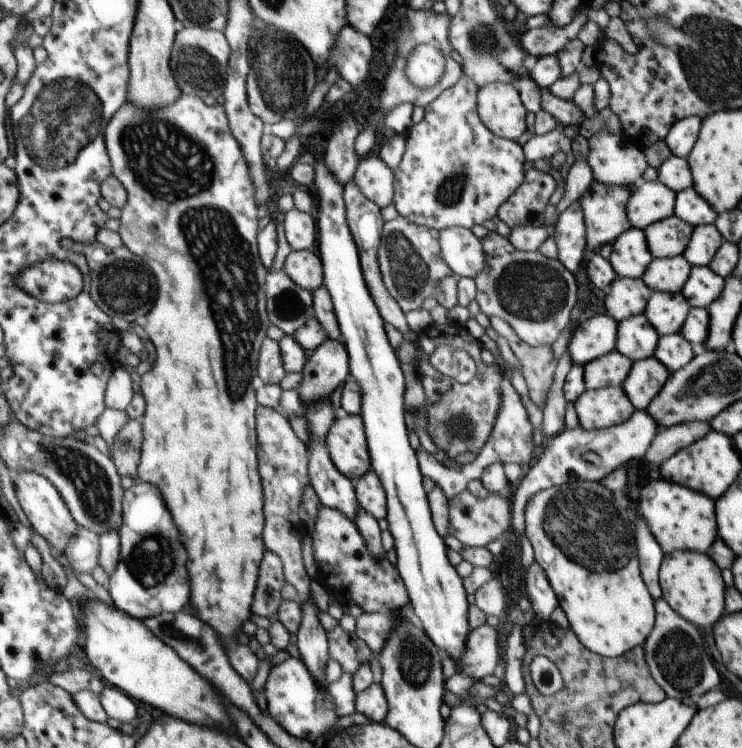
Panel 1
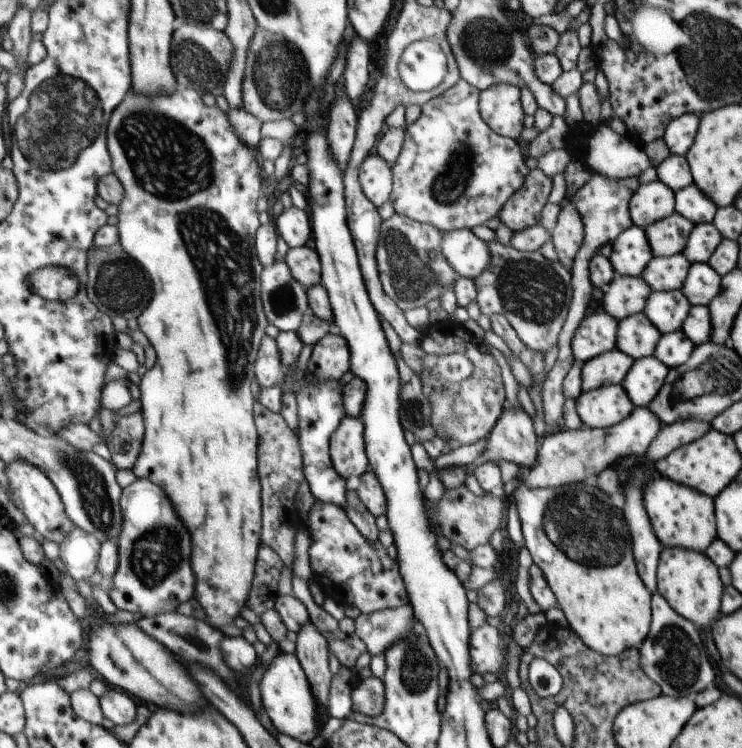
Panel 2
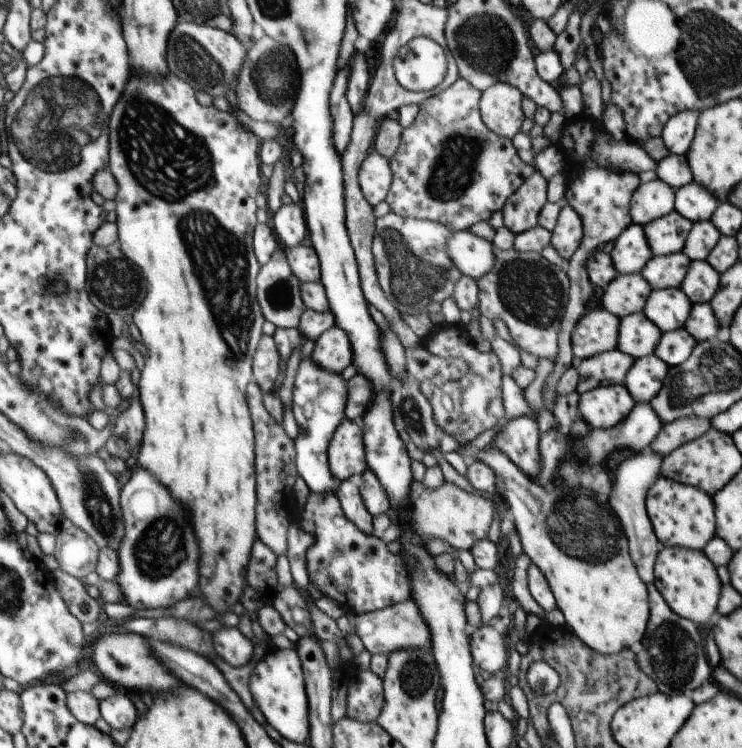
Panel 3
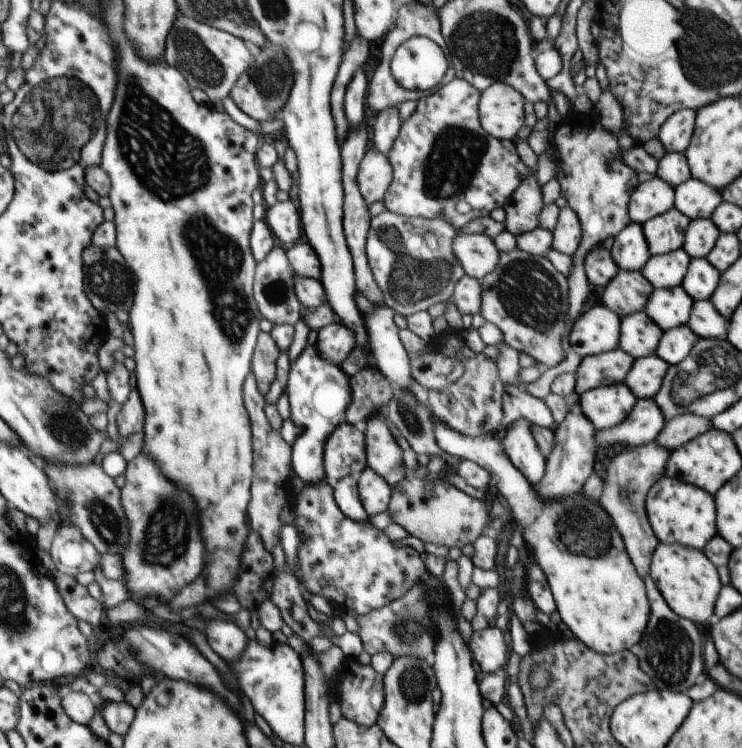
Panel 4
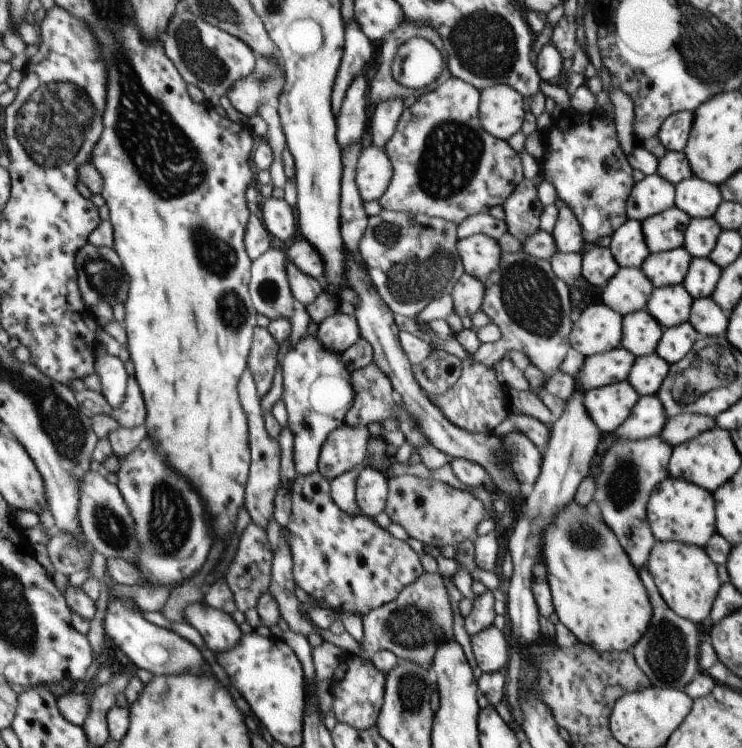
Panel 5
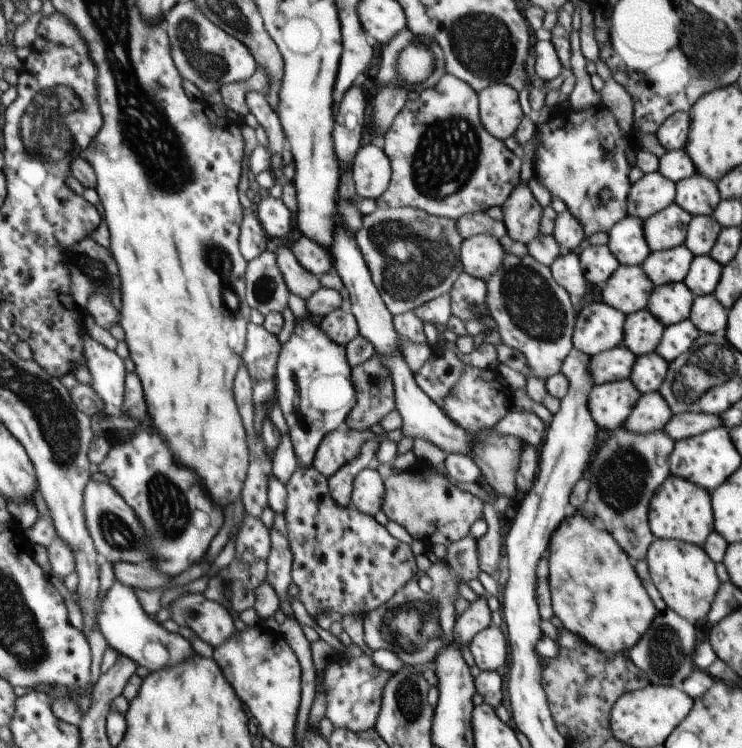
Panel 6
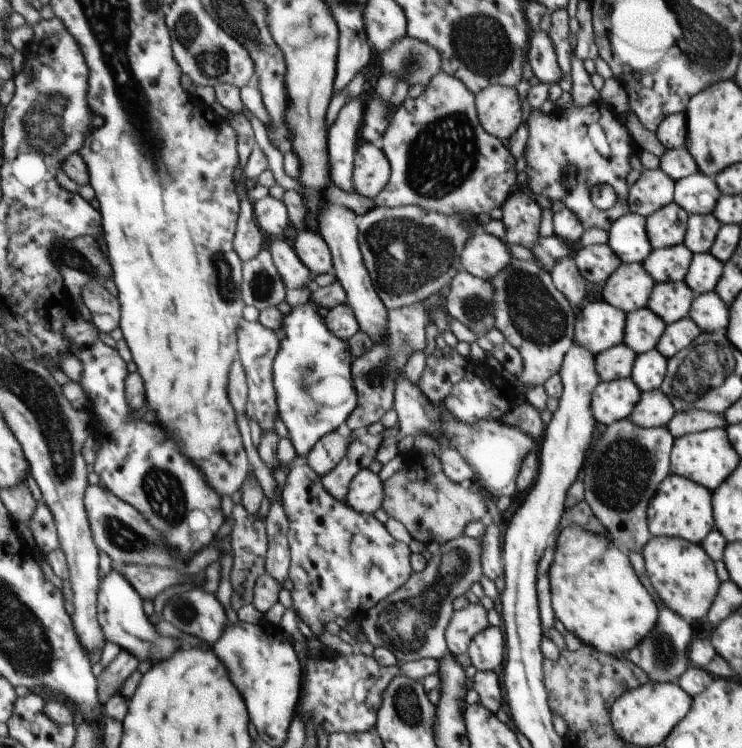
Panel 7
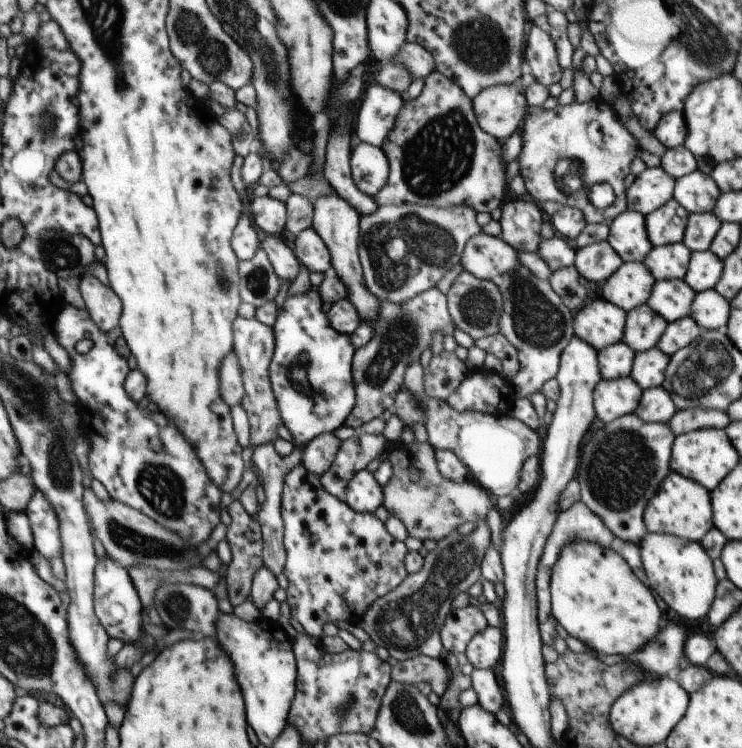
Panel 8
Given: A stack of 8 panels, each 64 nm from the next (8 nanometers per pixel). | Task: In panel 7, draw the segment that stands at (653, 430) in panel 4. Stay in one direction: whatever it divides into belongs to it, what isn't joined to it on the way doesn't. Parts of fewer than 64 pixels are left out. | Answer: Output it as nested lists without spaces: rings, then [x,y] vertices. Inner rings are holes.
[[[654,389],[641,391],[641,399],[628,420],[642,428],[666,427],[674,414],[675,410],[666,394],[661,389]]]

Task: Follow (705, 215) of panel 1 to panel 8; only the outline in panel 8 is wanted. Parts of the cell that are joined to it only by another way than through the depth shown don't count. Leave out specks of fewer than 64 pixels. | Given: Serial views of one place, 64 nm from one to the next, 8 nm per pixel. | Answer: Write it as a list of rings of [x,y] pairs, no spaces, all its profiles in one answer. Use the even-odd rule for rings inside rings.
[[[695,169],[674,183],[673,198],[688,213],[711,213],[721,190],[707,173]]]

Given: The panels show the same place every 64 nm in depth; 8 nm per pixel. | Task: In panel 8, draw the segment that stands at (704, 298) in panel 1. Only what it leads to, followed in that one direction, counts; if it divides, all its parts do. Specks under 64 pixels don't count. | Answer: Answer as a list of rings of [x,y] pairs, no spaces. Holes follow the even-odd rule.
[[[709,249],[691,252],[685,276],[682,278],[696,293],[713,289],[722,276],[724,260]]]

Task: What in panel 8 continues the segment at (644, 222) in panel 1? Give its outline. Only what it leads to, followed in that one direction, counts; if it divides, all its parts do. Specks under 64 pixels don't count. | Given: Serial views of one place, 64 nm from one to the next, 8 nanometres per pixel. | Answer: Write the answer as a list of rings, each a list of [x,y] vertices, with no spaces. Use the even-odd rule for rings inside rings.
[[[660,166],[645,167],[625,189],[627,209],[649,215],[673,198],[675,182],[675,178]]]

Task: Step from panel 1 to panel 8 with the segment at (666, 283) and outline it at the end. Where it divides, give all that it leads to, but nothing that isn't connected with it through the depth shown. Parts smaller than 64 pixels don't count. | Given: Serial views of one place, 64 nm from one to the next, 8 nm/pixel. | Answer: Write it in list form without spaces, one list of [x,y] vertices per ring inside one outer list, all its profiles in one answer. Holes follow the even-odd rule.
[[[683,243],[653,246],[642,263],[655,272],[655,281],[681,280],[685,276],[690,254],[690,249]]]

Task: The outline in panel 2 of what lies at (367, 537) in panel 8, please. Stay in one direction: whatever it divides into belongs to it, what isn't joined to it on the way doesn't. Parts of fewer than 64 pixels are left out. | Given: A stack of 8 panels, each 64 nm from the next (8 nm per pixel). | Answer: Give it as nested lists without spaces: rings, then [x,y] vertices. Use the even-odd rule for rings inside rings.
[[[313,502],[305,527],[310,536],[308,563],[312,579],[316,580],[325,596],[342,606],[355,606],[361,613],[399,608],[409,602],[405,581],[379,541],[368,541],[339,505]]]

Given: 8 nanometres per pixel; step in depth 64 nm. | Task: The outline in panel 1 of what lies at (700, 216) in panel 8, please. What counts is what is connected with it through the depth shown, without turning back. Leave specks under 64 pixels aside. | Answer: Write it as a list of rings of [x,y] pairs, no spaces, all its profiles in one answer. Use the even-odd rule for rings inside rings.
[[[713,223],[698,225],[691,234],[691,244],[686,244],[687,252],[682,252],[682,255],[691,266],[708,266],[723,242],[716,225]]]

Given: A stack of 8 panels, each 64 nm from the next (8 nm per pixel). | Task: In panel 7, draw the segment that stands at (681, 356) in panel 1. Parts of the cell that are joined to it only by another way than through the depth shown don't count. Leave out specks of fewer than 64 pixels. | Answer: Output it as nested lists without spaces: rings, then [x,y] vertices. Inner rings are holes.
[[[689,316],[676,321],[675,323],[666,325],[664,332],[661,334],[655,349],[665,358],[671,358],[677,352],[680,352],[689,346],[691,342],[701,334],[701,330]]]

